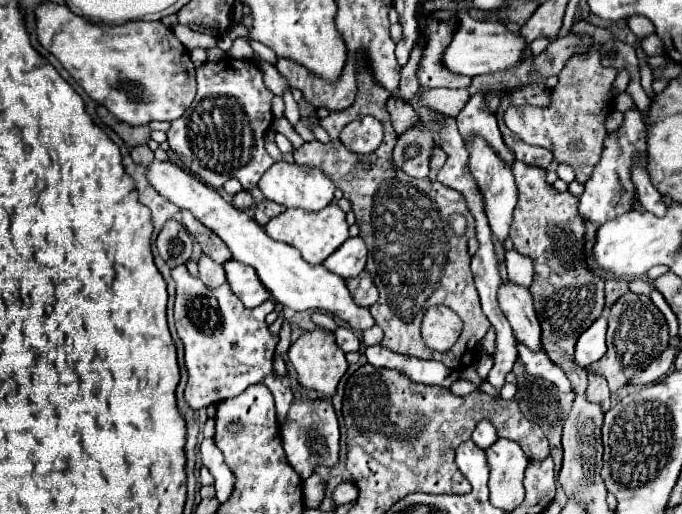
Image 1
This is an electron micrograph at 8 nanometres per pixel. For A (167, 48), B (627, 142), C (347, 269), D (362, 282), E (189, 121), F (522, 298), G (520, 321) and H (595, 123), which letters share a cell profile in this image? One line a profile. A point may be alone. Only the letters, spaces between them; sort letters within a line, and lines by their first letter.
A
B
C
D
E
F G
H

